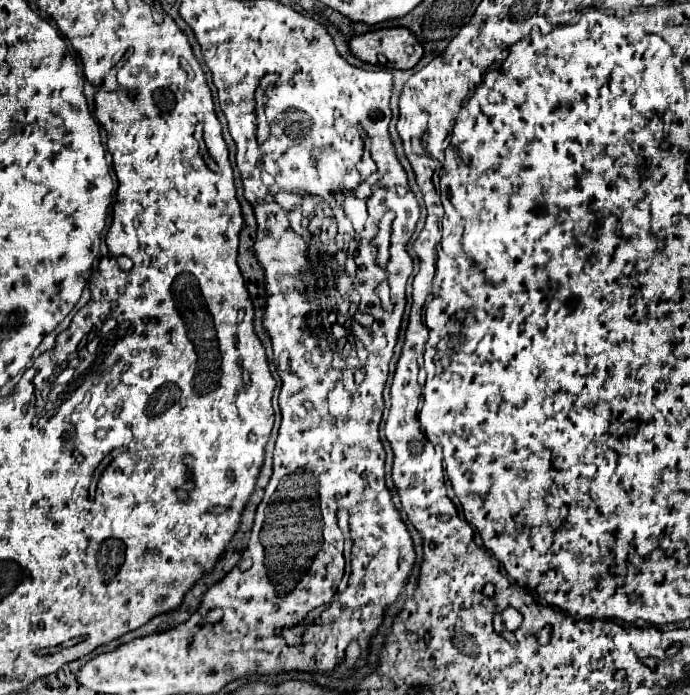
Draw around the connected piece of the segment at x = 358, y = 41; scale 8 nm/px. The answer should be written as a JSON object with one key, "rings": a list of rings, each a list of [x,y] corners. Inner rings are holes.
{"rings":[[[384,28],[354,36],[350,40],[350,50],[362,62],[386,70],[414,68],[424,54],[422,44],[408,28]]]}

